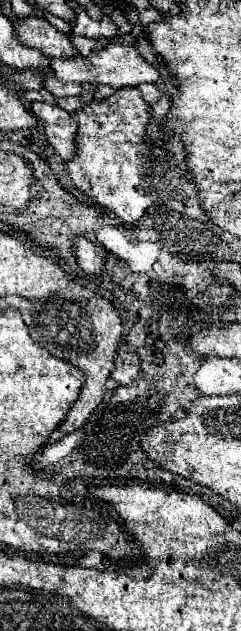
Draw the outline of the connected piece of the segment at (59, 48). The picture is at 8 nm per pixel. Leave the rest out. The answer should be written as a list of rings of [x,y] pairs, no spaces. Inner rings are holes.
[[[24,17],[16,25],[18,39],[24,45],[40,49],[46,57],[56,59],[72,59],[78,57],[78,49],[72,45],[70,37],[60,33],[56,27],[52,27],[46,19],[40,17]]]

